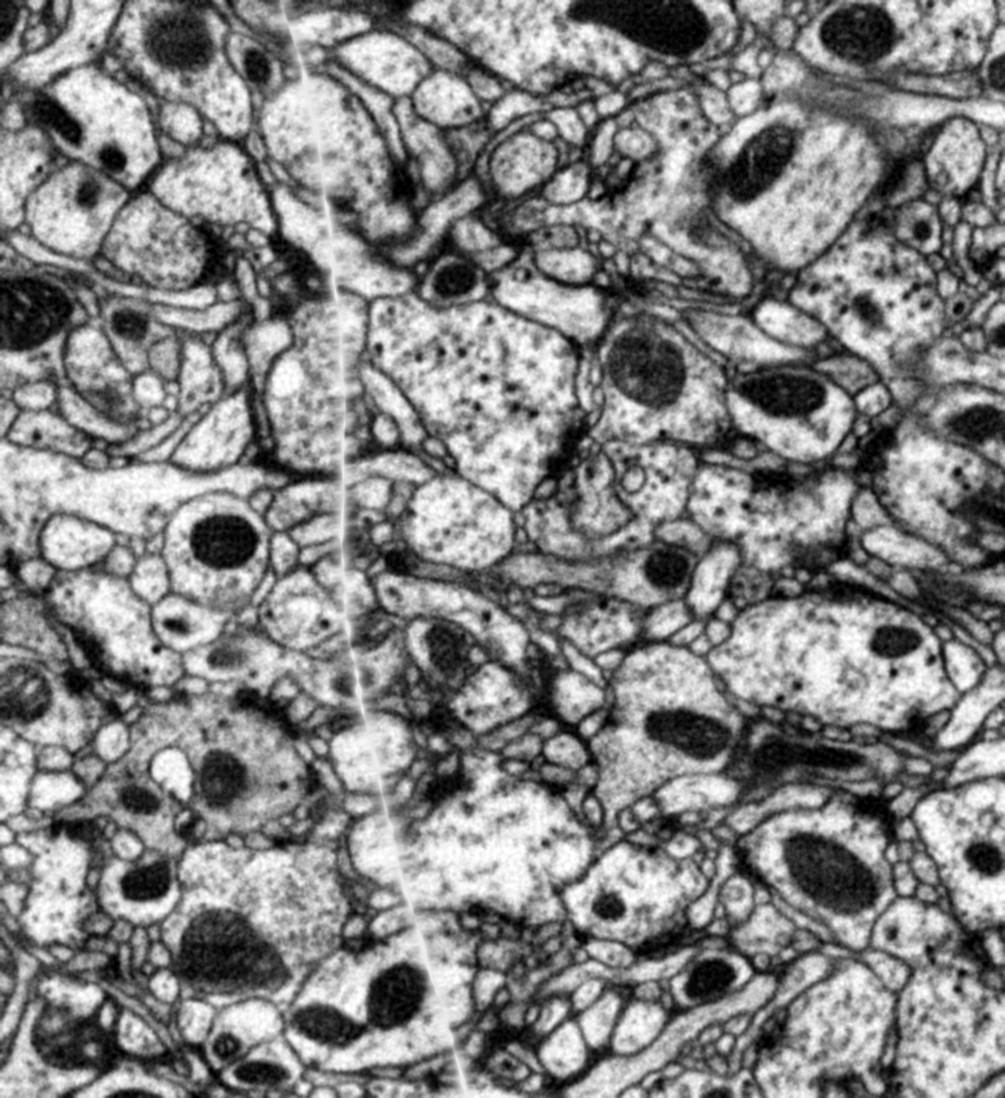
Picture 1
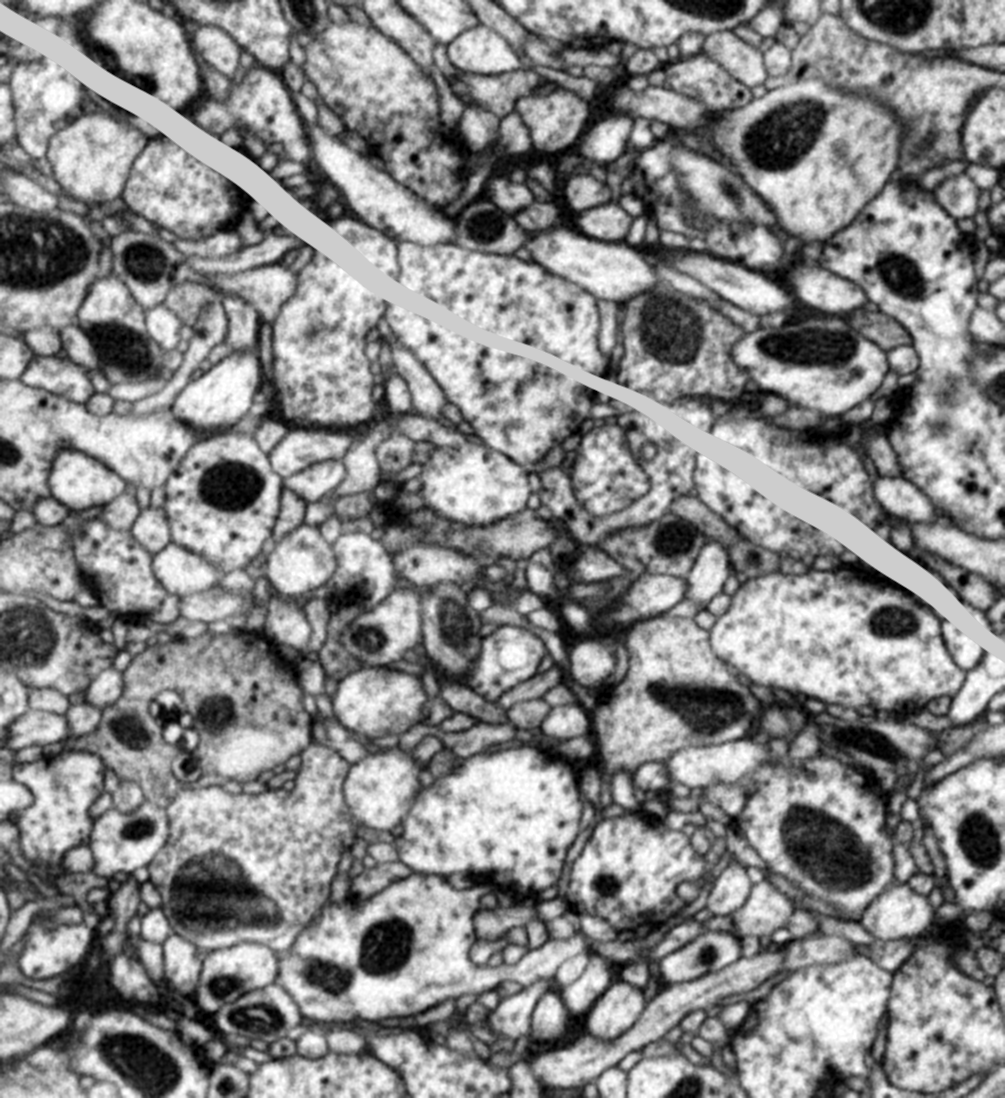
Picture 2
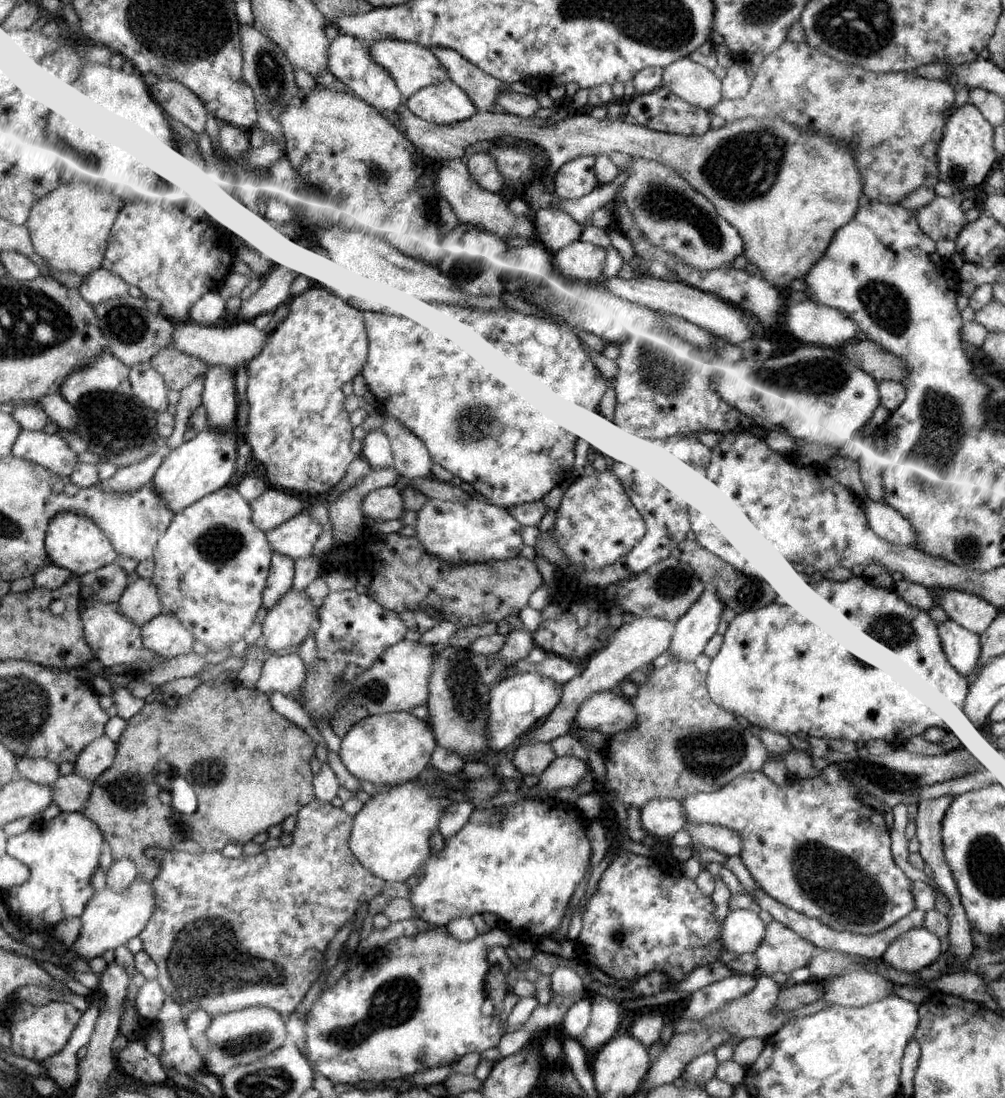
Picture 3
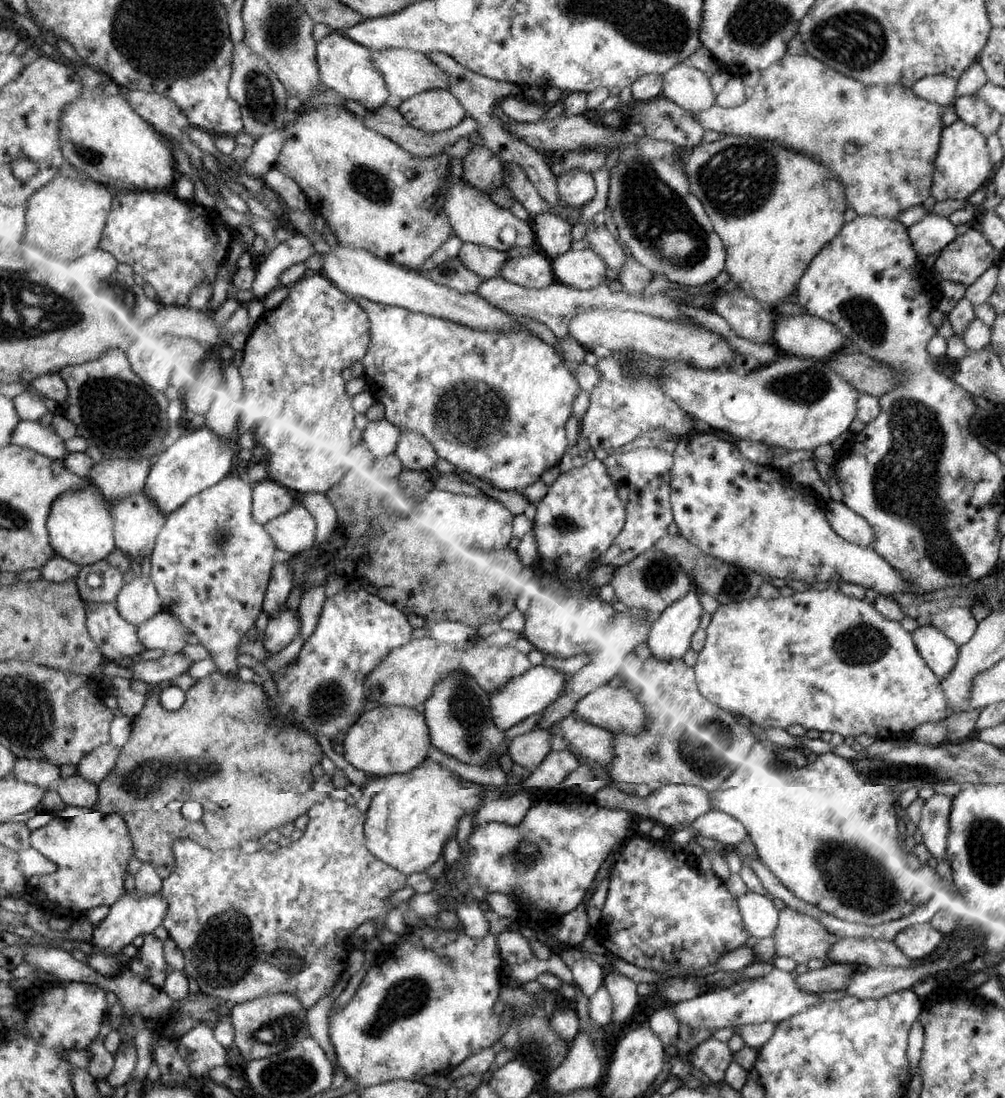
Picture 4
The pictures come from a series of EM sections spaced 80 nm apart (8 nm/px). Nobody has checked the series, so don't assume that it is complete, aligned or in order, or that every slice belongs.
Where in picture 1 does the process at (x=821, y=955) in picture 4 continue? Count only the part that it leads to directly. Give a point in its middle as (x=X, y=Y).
(x=767, y=931)

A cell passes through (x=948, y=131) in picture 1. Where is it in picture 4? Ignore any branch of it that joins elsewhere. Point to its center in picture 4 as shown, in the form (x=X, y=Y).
(x=963, y=164)

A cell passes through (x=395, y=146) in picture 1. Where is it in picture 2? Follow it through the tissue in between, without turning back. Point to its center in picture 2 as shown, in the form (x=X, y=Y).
(x=381, y=4)

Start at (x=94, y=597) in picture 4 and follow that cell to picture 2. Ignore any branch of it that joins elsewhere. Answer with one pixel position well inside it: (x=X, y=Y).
(x=122, y=513)

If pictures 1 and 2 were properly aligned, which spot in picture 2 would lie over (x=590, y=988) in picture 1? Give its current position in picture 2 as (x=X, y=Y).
(x=577, y=963)

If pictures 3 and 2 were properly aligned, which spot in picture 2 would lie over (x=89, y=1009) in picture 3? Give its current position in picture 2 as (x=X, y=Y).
(x=95, y=936)

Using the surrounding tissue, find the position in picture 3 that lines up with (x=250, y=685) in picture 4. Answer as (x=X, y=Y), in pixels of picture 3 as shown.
(x=251, y=689)

